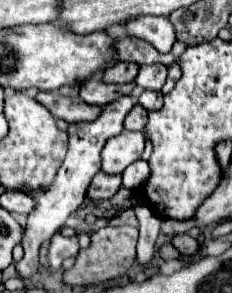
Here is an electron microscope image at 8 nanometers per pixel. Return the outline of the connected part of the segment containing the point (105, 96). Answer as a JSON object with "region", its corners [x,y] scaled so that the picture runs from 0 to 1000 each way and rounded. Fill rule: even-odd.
{"region":[[[422,263],[379,270],[353,297],[345,297],[345,338],[388,352],[388,358],[466,358],[483,345],[500,345],[500,331],[534,324],[534,317],[569,317],[578,283],[552,290],[466,290],[448,276],[431,276]]]}

